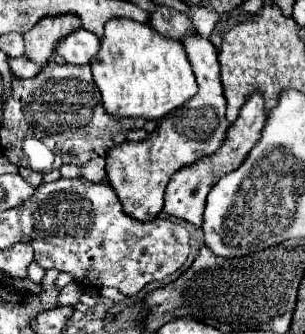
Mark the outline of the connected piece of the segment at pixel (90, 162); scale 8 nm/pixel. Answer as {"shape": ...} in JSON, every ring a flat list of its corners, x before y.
{"shape":[[95,103,95,119,91,119,91,127,79,127,79,131,63,131,63,135,55,135,55,143,59,143,59,151,63,151,63,159,59,159,61,165,73,163,83,169,83,177,99,183,105,179,105,157,107,151,127,139,127,123,121,119,115,119,113,115,107,115,105,107,101,103]]}

